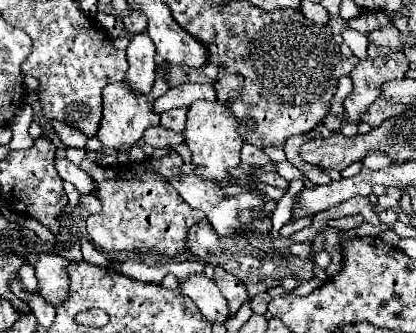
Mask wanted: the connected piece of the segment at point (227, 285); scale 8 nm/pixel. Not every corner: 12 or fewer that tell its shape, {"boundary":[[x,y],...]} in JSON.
{"boundary":[[222,266],[214,282],[228,300],[232,316],[248,298],[244,282]]}

